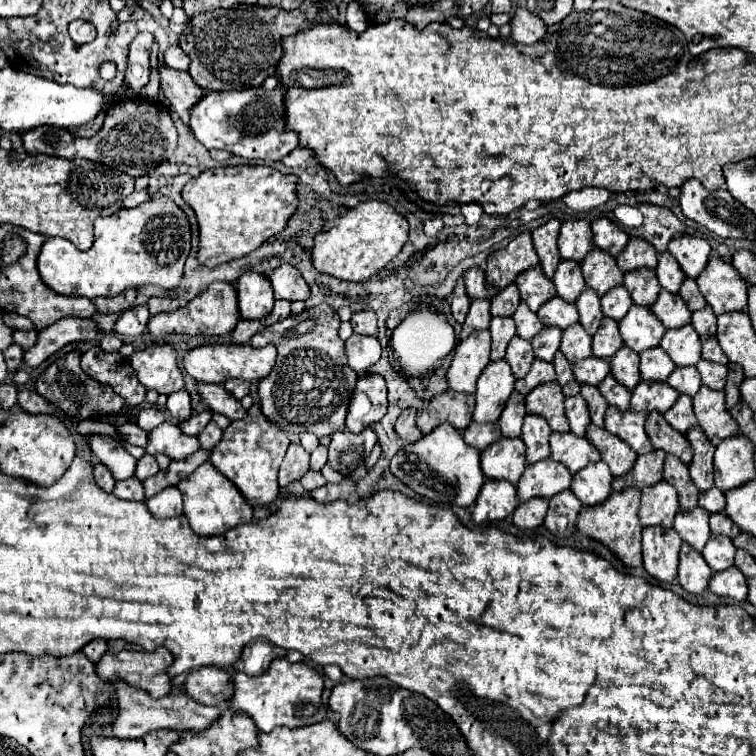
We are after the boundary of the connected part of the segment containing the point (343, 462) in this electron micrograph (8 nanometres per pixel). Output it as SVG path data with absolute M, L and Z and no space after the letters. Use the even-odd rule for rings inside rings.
M367 426L359 434L335 432L329 444L329 464L339 474L349 474L369 456L375 442L377 442L377 436L371 426Z

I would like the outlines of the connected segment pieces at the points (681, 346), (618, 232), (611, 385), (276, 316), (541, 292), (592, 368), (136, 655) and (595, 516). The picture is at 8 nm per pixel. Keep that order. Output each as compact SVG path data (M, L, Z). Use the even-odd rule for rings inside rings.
M691 324L667 330L661 340L661 346L677 366L691 366L701 360L699 334Z
M609 218L593 220L591 228L593 228L595 246L605 250L605 252L609 252L611 256L617 256L625 248L625 244L629 240L627 232L617 222L613 222Z
M607 376L599 386L599 392L605 396L605 400L615 406L617 410L627 410L629 408L629 398L631 398L631 390L621 386L613 376Z
M275 300L275 306L273 306L271 314L263 320L263 324L265 324L265 326L271 326L271 324L287 318L287 316L291 314L291 312L289 312L289 304L291 304L291 302L287 302L287 300Z
M533 266L533 268L529 268L527 272L521 272L521 274L517 276L515 284L519 286L521 300L527 302L527 306L529 306L533 312L537 312L537 308L539 308L543 302L551 300L551 298L557 294L553 280L549 280L549 278L543 274L541 266Z
M589 356L589 358L573 364L573 374L579 382L597 386L609 374L609 362L603 358L597 358L597 356Z
M157 648L155 652L123 650L119 654L107 652L95 668L105 682L123 676L129 684L147 688L151 696L165 696L173 690L173 680L167 674L171 662L173 654L167 648Z
M637 488L611 492L609 498L597 506L583 506L577 518L577 530L589 538L603 542L627 566L641 566L641 524L639 524L639 496Z

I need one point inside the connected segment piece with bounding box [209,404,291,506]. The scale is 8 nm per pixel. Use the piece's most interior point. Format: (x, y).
(250, 453)

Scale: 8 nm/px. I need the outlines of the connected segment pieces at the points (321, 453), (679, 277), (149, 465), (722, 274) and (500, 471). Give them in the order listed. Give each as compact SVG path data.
M319 446L315 452L311 452L311 468L321 470L327 462L327 446Z
M669 252L659 254L659 264L657 264L655 272L657 272L659 284L661 284L665 290L669 290L669 292L673 292L673 294L679 292L679 288L681 288L681 284L683 284L683 280L685 280L685 272L681 270L679 262L677 262Z
M145 454L145 456L137 462L137 472L135 472L135 476L137 476L139 480L147 480L147 478L151 478L151 476L157 474L157 472L159 472L159 464L155 462L155 456Z
M719 256L709 258L705 272L697 276L697 284L715 314L747 308L747 282L731 262L723 262Z
M501 436L481 452L481 470L493 480L509 480L511 484L517 484L525 466L525 444L521 438Z

